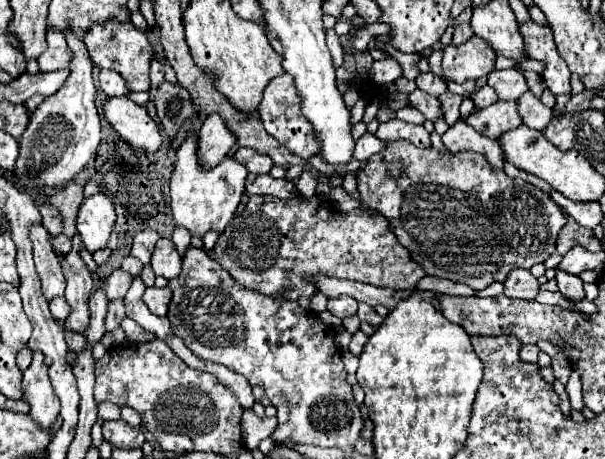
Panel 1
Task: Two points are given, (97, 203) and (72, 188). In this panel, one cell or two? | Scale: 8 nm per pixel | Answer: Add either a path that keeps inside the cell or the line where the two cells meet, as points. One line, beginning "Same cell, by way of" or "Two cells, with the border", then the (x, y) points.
Two cells, with the border (77, 233), (76, 218), (80, 204), (82, 203), (82, 200), (84, 200), (84, 198)

